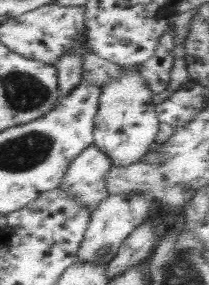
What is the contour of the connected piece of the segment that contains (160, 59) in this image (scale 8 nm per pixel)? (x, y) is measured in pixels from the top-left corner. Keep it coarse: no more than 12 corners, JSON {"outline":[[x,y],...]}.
{"outline":[[175,28],[159,40],[154,56],[139,65],[152,94],[167,88],[174,66]]}

